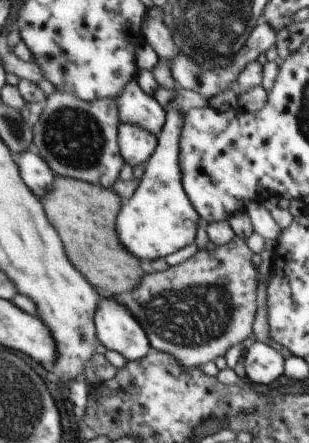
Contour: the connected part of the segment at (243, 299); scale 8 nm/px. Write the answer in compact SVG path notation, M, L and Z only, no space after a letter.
M235 236L229 243L216 246L214 251L198 251L190 259L168 267L162 273L145 273L139 285L130 293L130 301L120 303L138 321L148 337L150 346L176 359L181 367L199 368L217 357L223 357L232 346L242 344L248 337L253 337L253 323L258 305L257 269L252 264L253 253L247 241Z

